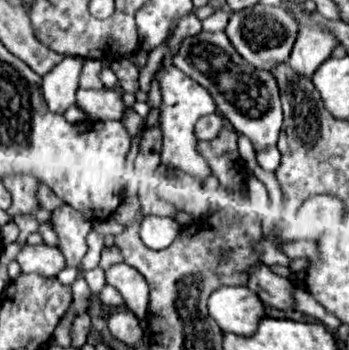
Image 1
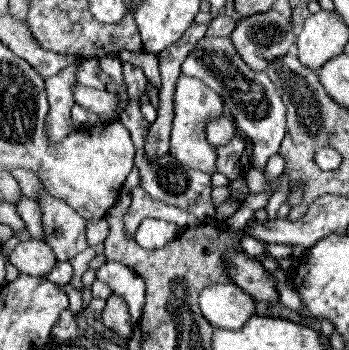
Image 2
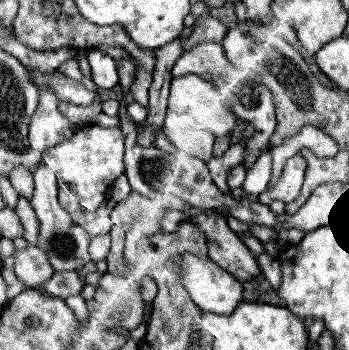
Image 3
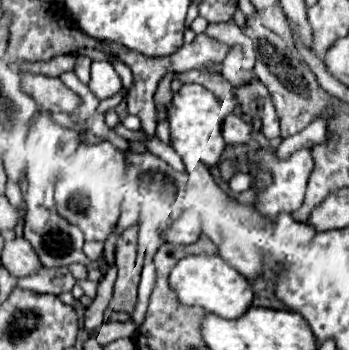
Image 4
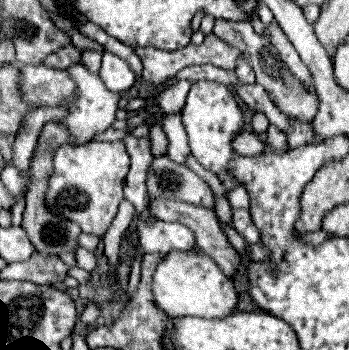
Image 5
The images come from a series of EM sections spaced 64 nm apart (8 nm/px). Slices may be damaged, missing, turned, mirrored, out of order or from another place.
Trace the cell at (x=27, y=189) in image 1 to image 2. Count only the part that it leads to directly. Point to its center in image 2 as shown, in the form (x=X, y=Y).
(x=12, y=194)

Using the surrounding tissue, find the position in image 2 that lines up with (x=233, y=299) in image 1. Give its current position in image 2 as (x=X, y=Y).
(x=229, y=298)

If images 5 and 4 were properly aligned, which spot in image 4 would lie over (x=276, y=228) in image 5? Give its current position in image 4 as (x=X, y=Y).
(x=274, y=220)

